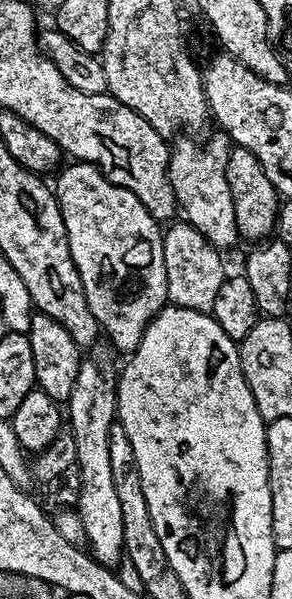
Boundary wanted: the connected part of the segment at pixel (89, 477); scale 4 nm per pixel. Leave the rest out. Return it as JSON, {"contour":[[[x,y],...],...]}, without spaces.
{"contour":[[[83,358],[80,373],[76,373],[76,385],[72,385],[72,393],[64,404],[64,411],[68,416],[68,434],[76,441],[80,465],[76,510],[84,525],[86,547],[96,562],[114,569],[124,558],[124,520],[112,482],[108,453],[108,433],[116,426],[118,413],[116,371],[98,359]]]}

